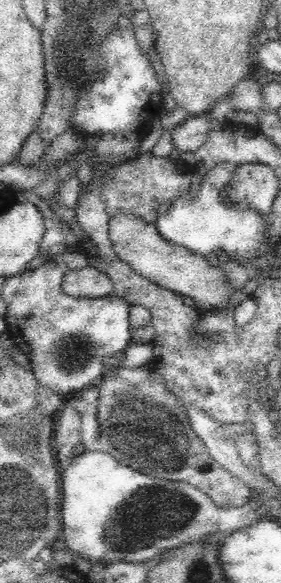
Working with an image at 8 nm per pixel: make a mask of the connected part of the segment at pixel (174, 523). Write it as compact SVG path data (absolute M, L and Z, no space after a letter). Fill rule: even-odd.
M85 450L63 471L61 485L64 496L62 507L62 529L60 536L66 549L78 554L79 557L101 563L143 563L160 556L164 551L181 547L185 543L195 543L199 539L213 534L230 533L253 525L265 517L257 515L258 505L254 500L236 508L221 508L215 505L203 491L185 483L169 481L165 478L147 477L139 470L121 465L103 451Z

